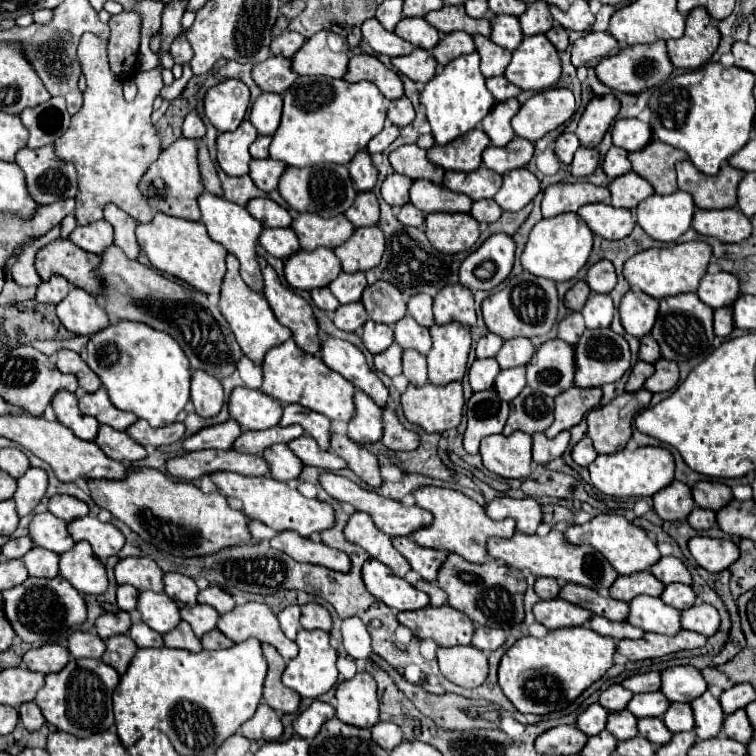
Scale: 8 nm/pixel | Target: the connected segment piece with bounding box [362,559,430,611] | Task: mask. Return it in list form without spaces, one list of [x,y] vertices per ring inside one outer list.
[[[366,561],[362,567],[362,577],[366,589],[382,603],[396,611],[416,611],[430,605],[430,599],[424,591],[412,587],[402,577],[394,575],[390,567],[380,561]]]

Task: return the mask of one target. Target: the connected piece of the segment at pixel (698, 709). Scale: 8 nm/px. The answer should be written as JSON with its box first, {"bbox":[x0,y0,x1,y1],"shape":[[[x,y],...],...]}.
{"bbox":[692,691,724,741],"shape":[[[706,691],[706,695],[702,695],[702,699],[694,699],[692,709],[694,709],[694,717],[696,717],[694,733],[698,735],[698,739],[704,741],[704,739],[718,737],[722,731],[722,723],[724,723],[724,711],[722,711],[718,699],[714,699],[710,695],[710,691]]]}

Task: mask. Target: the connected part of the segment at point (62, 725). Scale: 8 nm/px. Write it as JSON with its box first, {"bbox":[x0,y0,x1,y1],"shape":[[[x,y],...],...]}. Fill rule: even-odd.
{"bbox":[34,659,120,737],"shape":[[[70,659],[62,671],[46,675],[46,683],[36,693],[34,701],[42,709],[46,721],[56,729],[72,733],[76,737],[90,737],[114,725],[112,691],[118,681],[120,675],[100,659]]]}

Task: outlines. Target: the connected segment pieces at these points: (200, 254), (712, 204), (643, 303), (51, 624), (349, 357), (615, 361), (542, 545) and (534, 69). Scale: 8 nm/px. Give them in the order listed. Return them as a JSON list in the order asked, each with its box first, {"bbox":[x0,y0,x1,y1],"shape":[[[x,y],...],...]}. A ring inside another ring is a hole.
[{"bbox":[136,213,228,293],"shape":[[[156,213],[156,217],[150,223],[138,225],[136,237],[142,251],[148,255],[150,263],[158,271],[178,277],[202,293],[220,293],[220,285],[226,273],[228,251],[208,237],[206,227],[200,221],[188,221]]]},{"bbox":[676,161,744,209],"shape":[[[690,161],[676,163],[678,189],[694,197],[694,205],[700,209],[726,209],[736,205],[736,187],[744,173],[724,163],[718,175],[702,175]]]},{"bbox":[618,289,658,339],"shape":[[[632,289],[622,297],[618,311],[620,311],[620,321],[626,333],[640,339],[650,333],[658,315],[658,303],[650,295],[638,289]]]},{"bbox":[2,575,86,645],"shape":[[[60,575],[54,579],[28,577],[18,587],[2,591],[4,615],[14,627],[16,635],[30,645],[46,645],[58,639],[58,633],[86,621],[86,605],[82,595]]]},{"bbox":[320,337,388,409],"shape":[[[328,337],[324,341],[324,345],[322,345],[320,357],[332,371],[340,373],[356,389],[370,395],[370,399],[378,407],[384,409],[388,405],[388,389],[386,389],[386,385],[378,379],[378,375],[374,371],[370,371],[368,363],[364,359],[364,353],[358,347],[354,347],[348,341]]]},{"bbox":[574,329,630,389],"shape":[[[586,329],[576,345],[576,377],[574,383],[580,389],[602,387],[618,381],[630,367],[630,347],[626,339],[608,329]]]},{"bbox":[488,529,618,593],"shape":[[[552,529],[544,537],[540,537],[540,535],[522,535],[522,533],[516,531],[512,539],[490,539],[488,555],[494,557],[494,559],[502,559],[512,569],[528,569],[536,577],[554,577],[554,579],[562,579],[566,583],[592,587],[600,593],[608,591],[612,587],[612,583],[616,581],[616,577],[618,577],[616,569],[594,547],[590,547],[590,545],[572,545],[556,529]]]},{"bbox":[504,35,560,91],"shape":[[[546,35],[524,37],[520,47],[512,53],[504,77],[520,89],[544,91],[560,79],[560,57]]]}]

